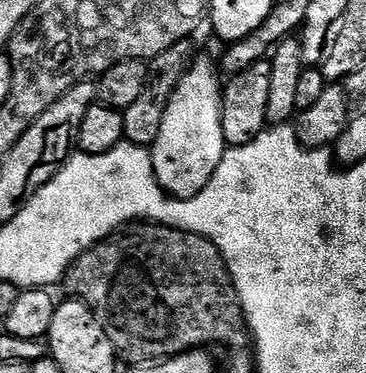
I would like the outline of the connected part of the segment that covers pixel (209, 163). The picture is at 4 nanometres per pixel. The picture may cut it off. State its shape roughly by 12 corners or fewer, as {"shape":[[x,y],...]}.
{"shape":[[200,59],[151,148],[161,188],[191,201],[227,150],[223,83]]}

